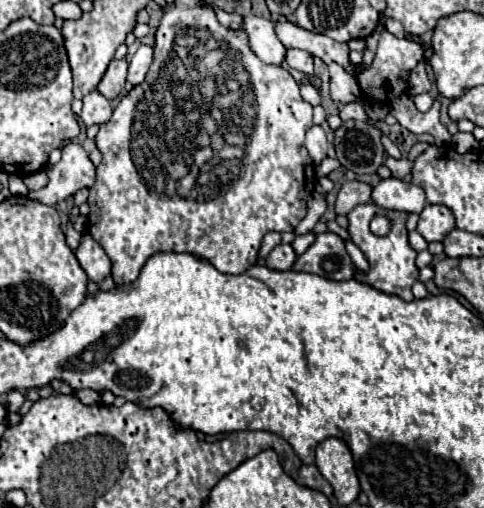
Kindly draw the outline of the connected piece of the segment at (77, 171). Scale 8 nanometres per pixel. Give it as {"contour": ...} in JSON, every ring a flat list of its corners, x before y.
{"contour":[[68,142,62,148,62,158,48,170,48,184,42,190,30,192,32,200,48,206,74,196,80,188,90,188,96,178,96,166,90,162,86,150,78,142]]}

